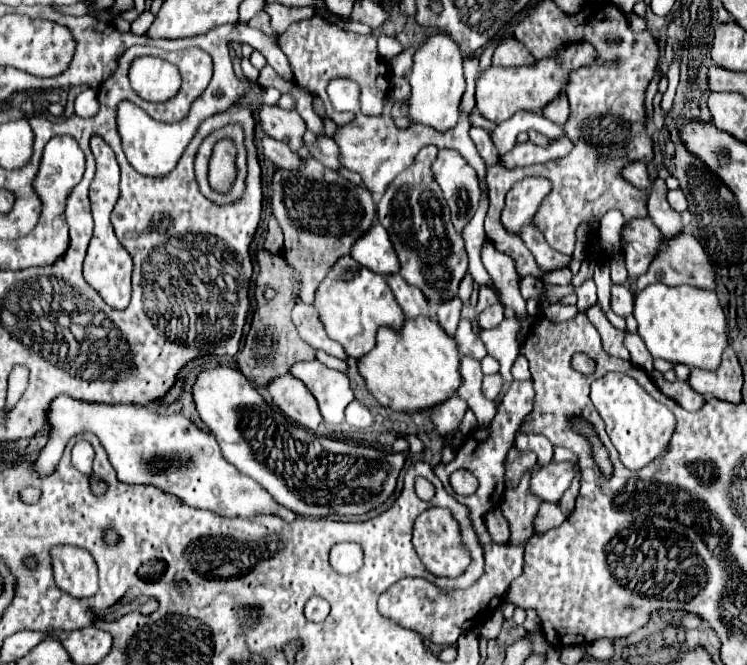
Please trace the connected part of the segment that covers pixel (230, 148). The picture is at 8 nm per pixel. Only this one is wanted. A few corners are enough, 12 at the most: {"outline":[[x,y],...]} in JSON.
{"outline":[[231,139],[215,145],[208,172],[214,191],[230,191],[237,177]]}

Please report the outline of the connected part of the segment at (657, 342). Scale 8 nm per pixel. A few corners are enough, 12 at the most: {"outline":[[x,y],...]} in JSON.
{"outline":[[653,283],[635,297],[655,359],[715,371],[729,347],[715,291]]}

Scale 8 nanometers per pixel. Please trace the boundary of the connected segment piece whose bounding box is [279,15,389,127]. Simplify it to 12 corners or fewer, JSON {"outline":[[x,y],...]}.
{"outline":[[321,15],[289,25],[279,49],[293,81],[331,107],[335,77],[361,85],[363,115],[381,115],[389,89],[373,35],[341,31]]}

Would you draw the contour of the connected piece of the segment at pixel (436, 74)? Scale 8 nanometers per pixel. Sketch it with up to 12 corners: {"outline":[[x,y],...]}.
{"outline":[[447,33],[413,55],[411,121],[447,131],[465,91],[463,55]]}

